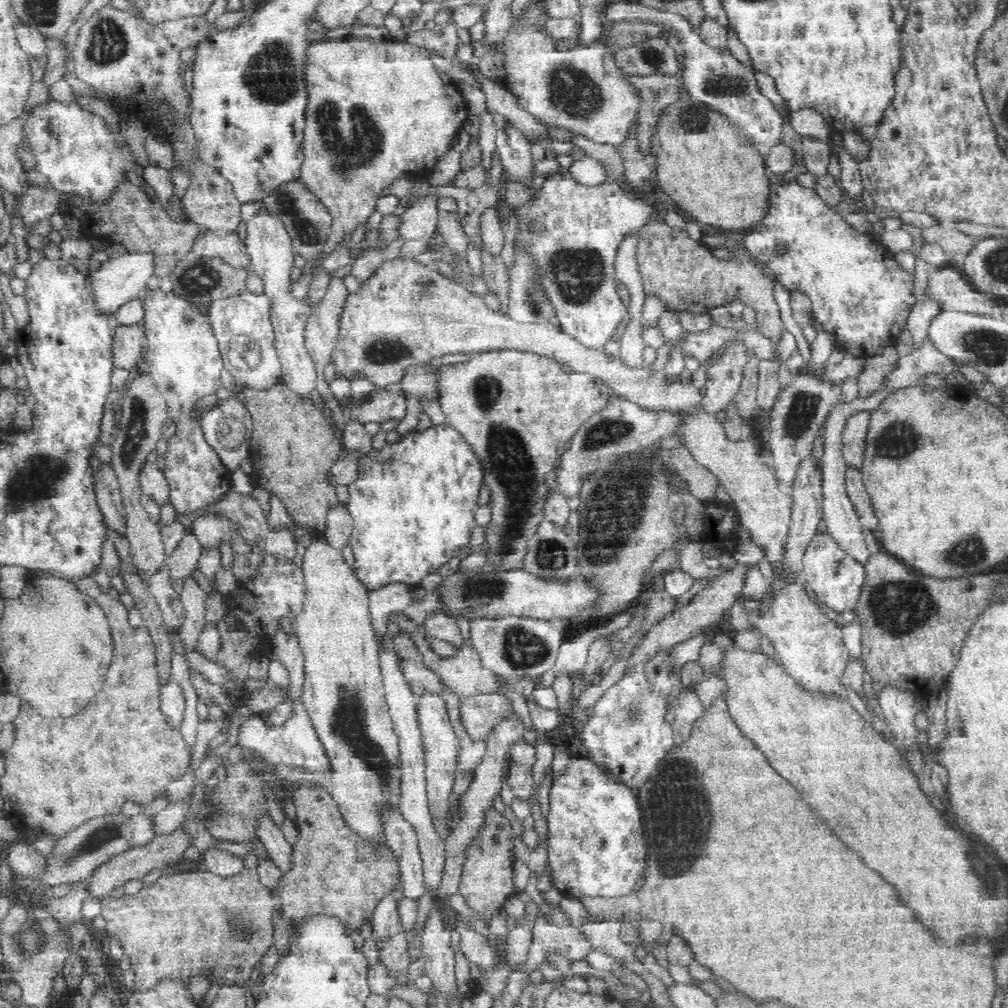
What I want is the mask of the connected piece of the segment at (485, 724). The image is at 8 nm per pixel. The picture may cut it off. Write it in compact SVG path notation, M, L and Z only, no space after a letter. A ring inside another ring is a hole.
M497 692L459 696L458 703L460 726L472 740L486 739L495 724L513 711L510 698Z

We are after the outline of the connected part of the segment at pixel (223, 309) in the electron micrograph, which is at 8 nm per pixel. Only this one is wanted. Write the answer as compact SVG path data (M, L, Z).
M244 291L228 298L213 300L203 309L217 338L223 364L231 372L235 384L240 388L254 390L270 390L278 384L283 372L275 349L270 300L263 294Z

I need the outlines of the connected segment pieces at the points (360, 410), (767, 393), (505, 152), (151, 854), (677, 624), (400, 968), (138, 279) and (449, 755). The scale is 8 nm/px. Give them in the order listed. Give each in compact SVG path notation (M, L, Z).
M400 389L393 391L374 391L371 398L341 407L349 410L350 419L358 420L363 425L367 423L384 423L388 420L396 420L400 423L406 417L408 408L408 396Z
M760 360L758 363L758 380L755 388L757 407L772 410L781 387L778 372L781 362L775 360Z
M508 122L504 128L498 130L496 146L508 181L520 186L528 186L529 202L534 204L538 198L538 188L532 186L532 180L537 177L537 174L534 173L534 161L530 157L531 144Z
M183 826L178 827L172 834L152 837L145 845L120 853L108 862L97 866L87 880L86 893L98 900L109 897L111 891L120 889L127 880L142 879L154 868L163 869L176 866L183 860L182 854L190 846L192 846L192 838L184 831Z
M738 563L732 570L722 572L713 580L713 584L709 588L698 592L687 605L666 615L660 623L647 632L646 638L640 641L639 645L633 649L626 664L626 669L636 661L645 661L660 649L670 649L675 644L692 638L694 632L702 632L702 630L718 624L720 618L722 618L722 614L726 610L730 610L734 602L739 597L742 597L746 572L748 572L749 567L748 563Z
M403 932L394 938L386 938L378 941L378 949L380 949L380 962L382 962L391 972L393 976L398 977L396 984L404 985L408 983L405 980L408 974L408 966L410 966L410 954L407 947L409 938L406 938Z
M156 250L146 251L145 253L130 253L118 256L118 258L108 259L107 262L100 264L98 270L89 272L88 276L92 280L92 288L96 293L96 301L98 301L96 309L116 314L120 305L136 298L138 293L146 287L148 278L154 275L154 260L157 256Z
M422 692L420 694L420 702L418 702L417 713L425 750L425 777L427 780L429 811L438 834L445 836L445 834L450 832L450 830L447 830L445 814L450 806L448 798L452 792L458 766L459 741L453 731L447 703L438 694Z

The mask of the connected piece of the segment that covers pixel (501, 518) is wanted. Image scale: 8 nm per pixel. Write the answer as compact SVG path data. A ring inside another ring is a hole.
M504 349L488 352L481 352L471 355L468 362L448 364L439 368L438 375L440 375L440 394L438 402L441 404L441 410L445 414L445 424L456 430L456 433L464 439L464 443L468 447L472 447L472 455L476 457L476 461L480 463L482 469L482 485L488 488L490 492L490 522L485 526L484 540L486 544L486 562L482 566L482 574L492 574L492 572L508 572L518 571L523 568L525 557L528 553L528 542L537 533L539 524L546 519L545 506L549 494L552 489L548 487L546 482L546 474L556 471L560 464L560 456L563 449L566 448L570 440L577 434L578 429L582 427L588 420L591 420L595 414L603 412L605 407L608 407L608 402L612 398L620 397L614 393L614 389L610 385L604 383L599 378L593 377L588 373L570 372L566 373L562 370L562 364L554 357L544 355L542 353L532 351L522 351L520 349Z

